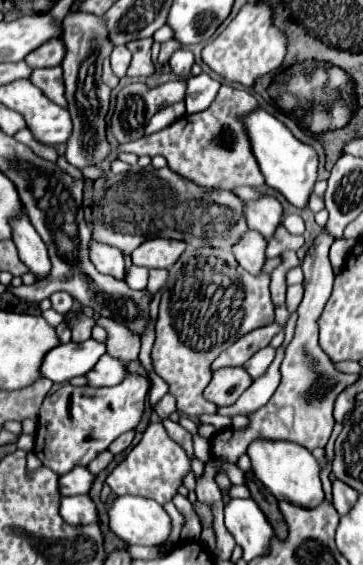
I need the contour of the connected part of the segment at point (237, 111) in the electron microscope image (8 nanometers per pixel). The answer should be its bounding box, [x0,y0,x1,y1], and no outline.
[121,84,265,190]

